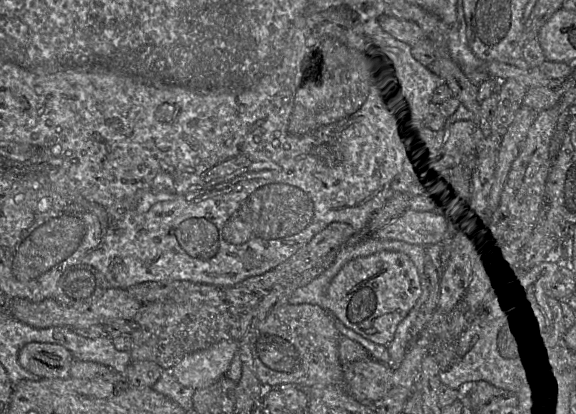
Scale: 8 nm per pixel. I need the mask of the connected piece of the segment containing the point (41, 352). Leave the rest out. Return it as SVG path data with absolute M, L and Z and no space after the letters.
M30 342L18 353L22 367L42 378L67 378L74 360L71 352L55 343Z

